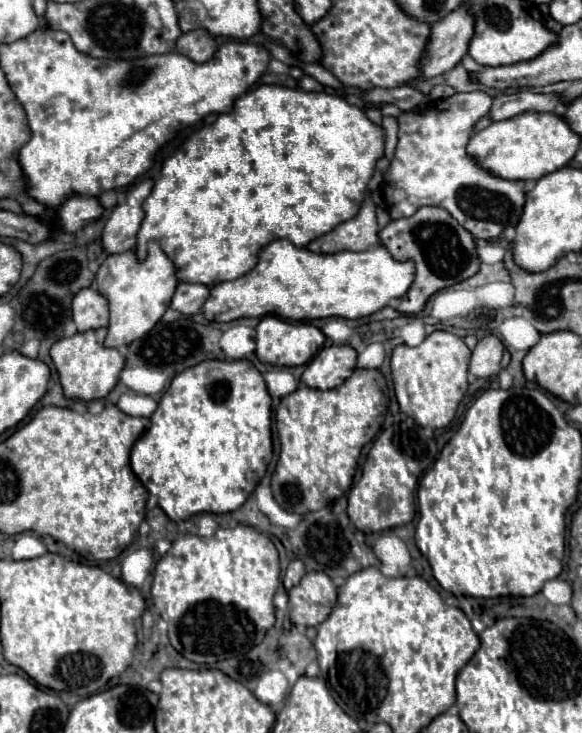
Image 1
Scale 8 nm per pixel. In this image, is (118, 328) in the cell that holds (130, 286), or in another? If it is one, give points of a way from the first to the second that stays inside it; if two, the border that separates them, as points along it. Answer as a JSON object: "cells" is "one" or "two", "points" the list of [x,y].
{"cells":"one","points":[[126,328]]}

